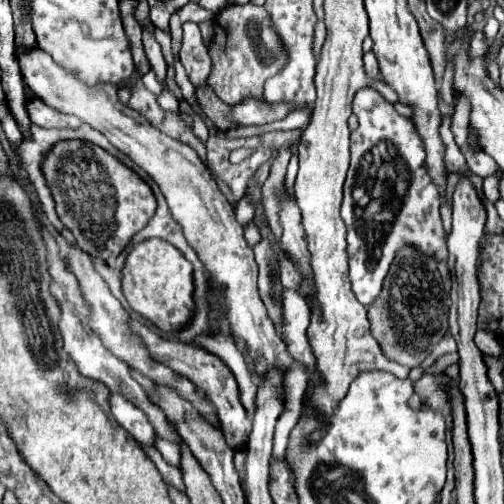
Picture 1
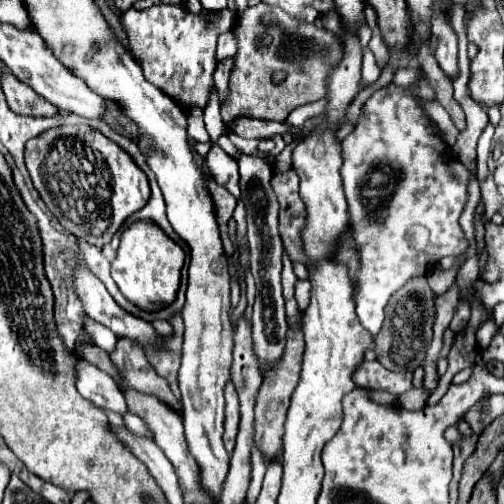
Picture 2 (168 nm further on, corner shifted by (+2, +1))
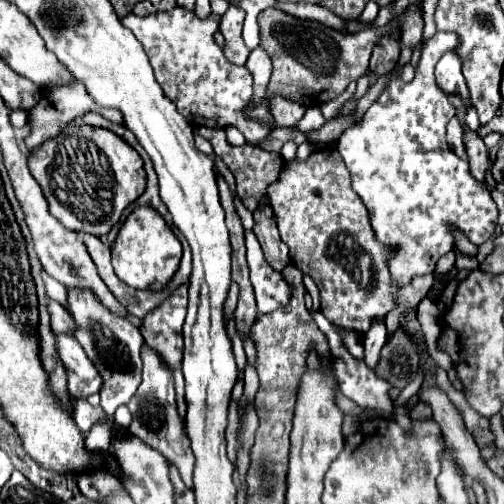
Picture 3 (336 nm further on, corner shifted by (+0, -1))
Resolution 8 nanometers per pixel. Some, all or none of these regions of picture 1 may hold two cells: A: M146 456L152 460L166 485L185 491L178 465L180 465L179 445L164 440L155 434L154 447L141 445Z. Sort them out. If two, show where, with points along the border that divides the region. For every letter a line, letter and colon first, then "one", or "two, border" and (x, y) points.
A: two, border (154, 446), (169, 463), (177, 466)

